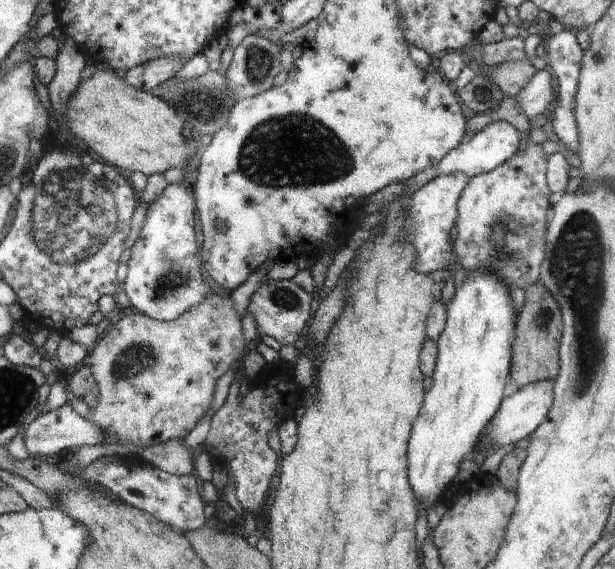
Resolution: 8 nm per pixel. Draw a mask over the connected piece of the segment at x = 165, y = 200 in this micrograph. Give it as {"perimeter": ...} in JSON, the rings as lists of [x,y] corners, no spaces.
{"perimeter":[[[185,177],[182,184],[167,184],[164,194],[148,206],[146,222],[139,225],[138,239],[127,262],[128,273],[122,289],[138,312],[154,320],[174,321],[188,308],[200,304],[212,291],[200,274],[195,182],[196,177]]]}

